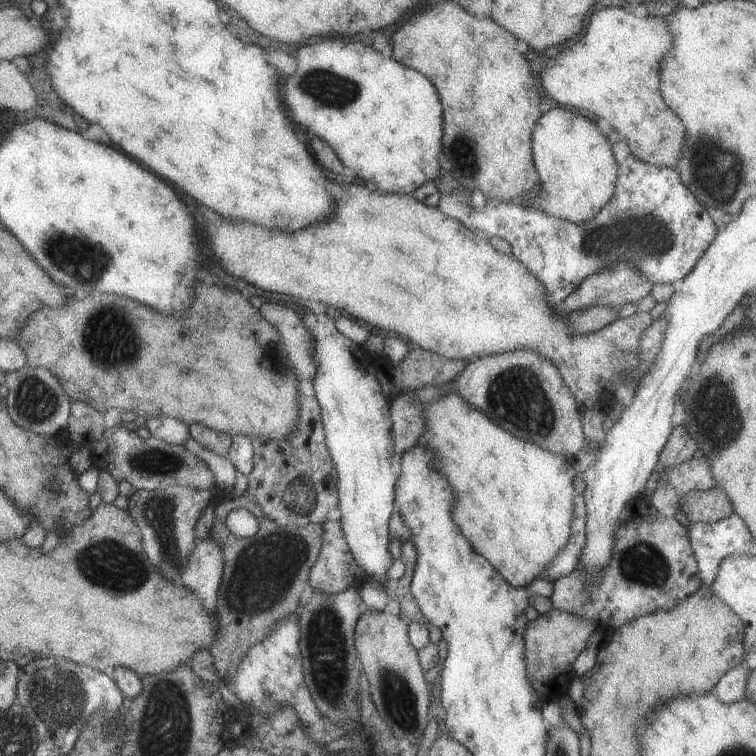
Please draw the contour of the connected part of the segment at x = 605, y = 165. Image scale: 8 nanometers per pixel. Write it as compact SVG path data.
M563 108L541 113L531 132L531 152L541 188L535 194L523 194L527 207L579 223L593 218L611 200L617 182L617 162L605 136L587 118Z

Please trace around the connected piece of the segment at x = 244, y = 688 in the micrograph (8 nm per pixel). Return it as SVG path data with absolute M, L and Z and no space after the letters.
M298 612L293 614L287 614L283 620L279 620L275 624L275 628L271 630L271 634L263 640L263 642L257 642L253 644L245 658L241 659L239 666L237 666L237 672L233 676L229 676L227 680L224 680L224 685L231 690L231 692L240 700L241 703L251 706L251 708L257 709L260 712L271 712L279 706L290 706L295 710L299 722L301 722L301 730L305 736L309 736L311 742L315 744L324 745L331 740L337 740L341 736L347 734L347 728L345 726L337 726L333 724L329 718L321 716L317 712L317 708L311 700L307 685L305 684L303 673L302 673L302 658L299 650L299 615Z

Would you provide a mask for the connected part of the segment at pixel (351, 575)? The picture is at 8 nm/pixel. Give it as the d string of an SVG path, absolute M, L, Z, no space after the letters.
M340 519L325 521L321 534L320 551L309 573L309 586L325 594L336 594L358 585L364 575L343 538Z

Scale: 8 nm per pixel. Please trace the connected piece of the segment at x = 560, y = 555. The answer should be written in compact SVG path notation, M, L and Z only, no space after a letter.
M582 494L573 497L573 516L569 532L569 540L565 546L553 556L553 560L545 566L542 577L554 582L558 577L569 574L575 567L579 566L581 550L585 546L585 503Z

